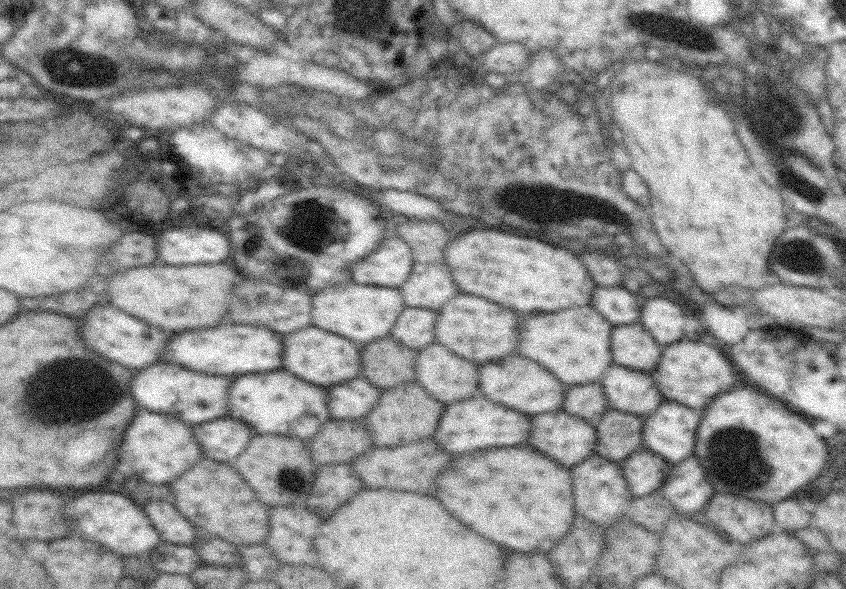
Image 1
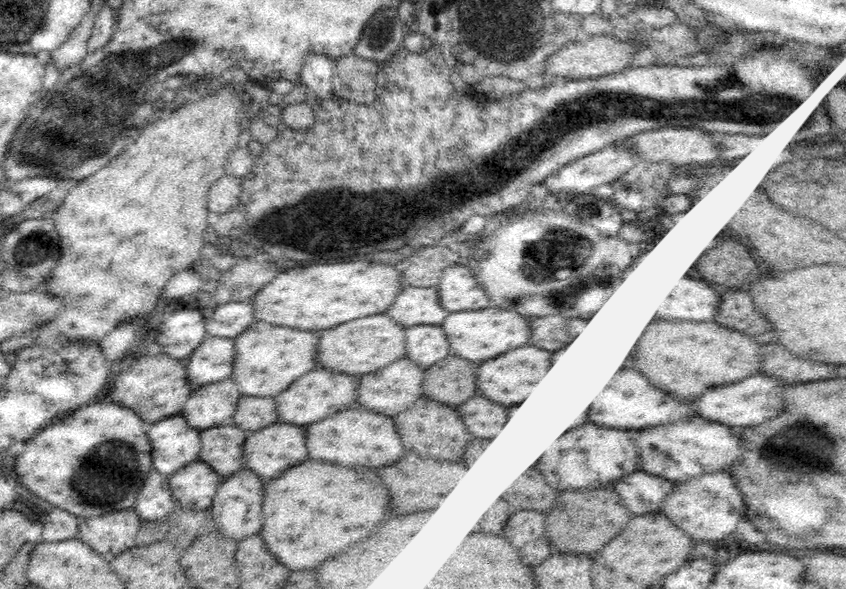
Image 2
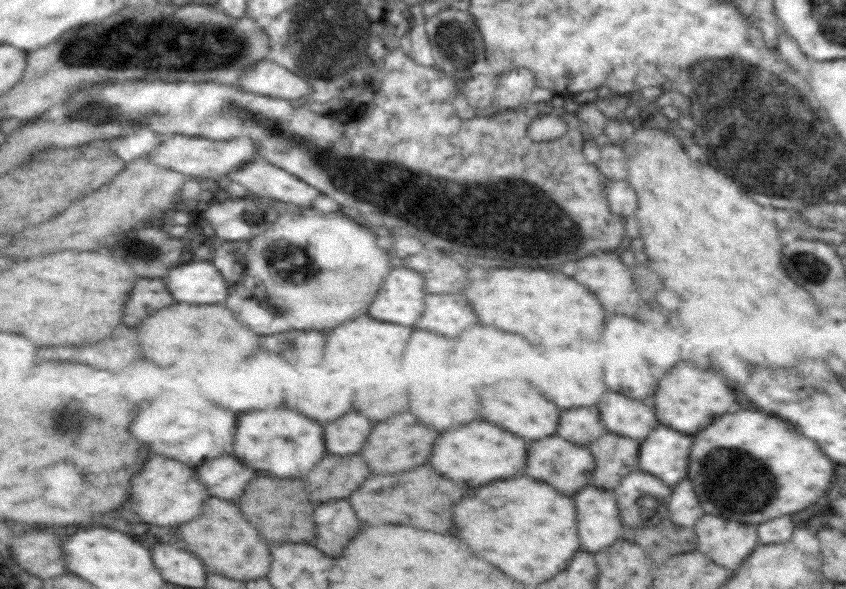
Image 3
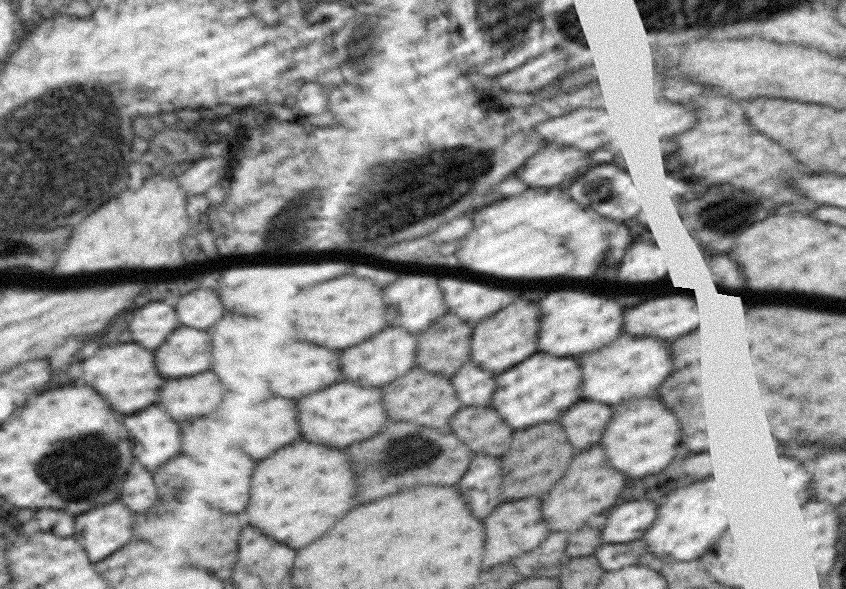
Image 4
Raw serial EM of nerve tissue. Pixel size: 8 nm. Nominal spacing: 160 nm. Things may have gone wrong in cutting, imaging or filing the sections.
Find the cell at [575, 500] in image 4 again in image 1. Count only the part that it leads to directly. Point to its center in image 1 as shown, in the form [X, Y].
[211, 495]

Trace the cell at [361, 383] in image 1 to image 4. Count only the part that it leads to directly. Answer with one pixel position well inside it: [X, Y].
[476, 387]

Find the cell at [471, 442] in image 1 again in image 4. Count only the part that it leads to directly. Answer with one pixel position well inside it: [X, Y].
[340, 415]

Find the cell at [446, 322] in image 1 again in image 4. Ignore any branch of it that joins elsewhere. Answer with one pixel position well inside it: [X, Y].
[341, 314]

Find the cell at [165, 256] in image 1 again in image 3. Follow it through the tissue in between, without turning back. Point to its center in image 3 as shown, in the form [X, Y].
[197, 283]

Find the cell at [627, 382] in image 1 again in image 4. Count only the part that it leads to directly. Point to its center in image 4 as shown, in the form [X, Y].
[186, 399]

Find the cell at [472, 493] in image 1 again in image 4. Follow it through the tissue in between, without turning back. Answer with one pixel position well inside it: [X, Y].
[307, 489]

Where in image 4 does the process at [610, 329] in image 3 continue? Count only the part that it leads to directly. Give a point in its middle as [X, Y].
[203, 309]

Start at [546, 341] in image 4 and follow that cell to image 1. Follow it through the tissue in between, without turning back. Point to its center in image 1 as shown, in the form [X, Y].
[236, 349]

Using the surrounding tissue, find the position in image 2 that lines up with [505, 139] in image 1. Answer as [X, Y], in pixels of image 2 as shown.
[364, 160]

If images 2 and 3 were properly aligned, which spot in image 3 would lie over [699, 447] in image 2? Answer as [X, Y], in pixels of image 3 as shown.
[157, 429]

